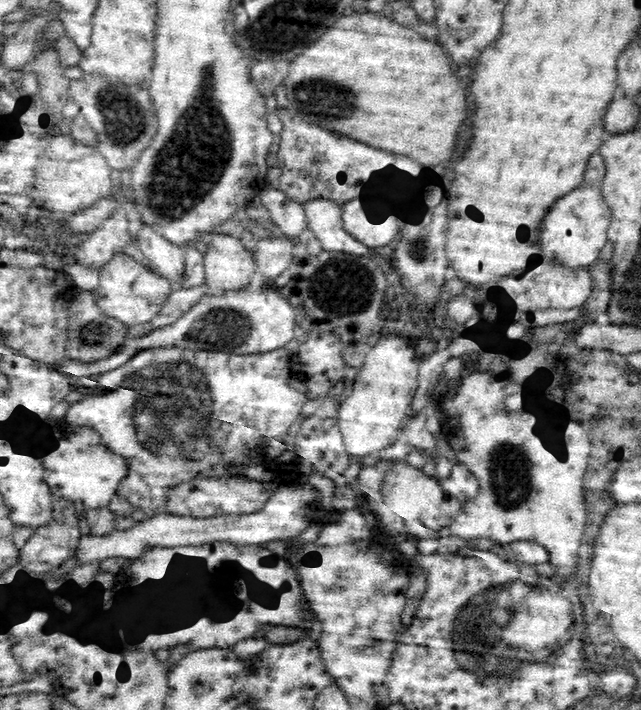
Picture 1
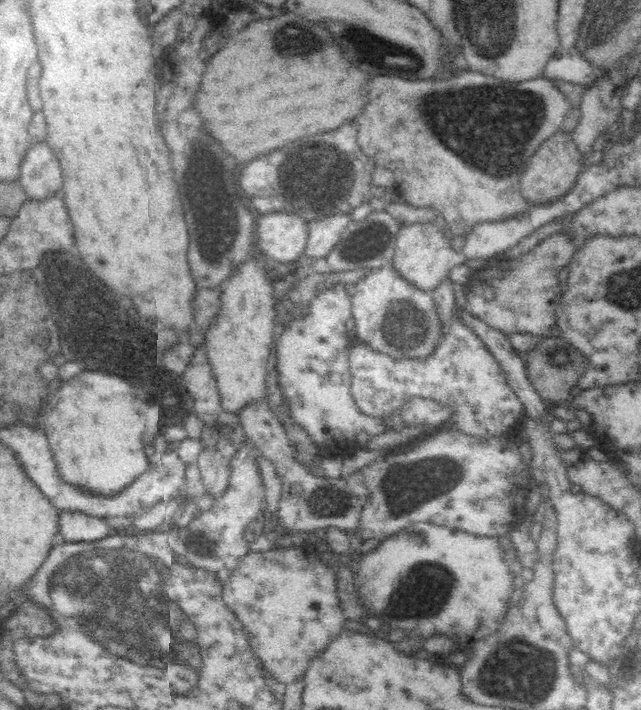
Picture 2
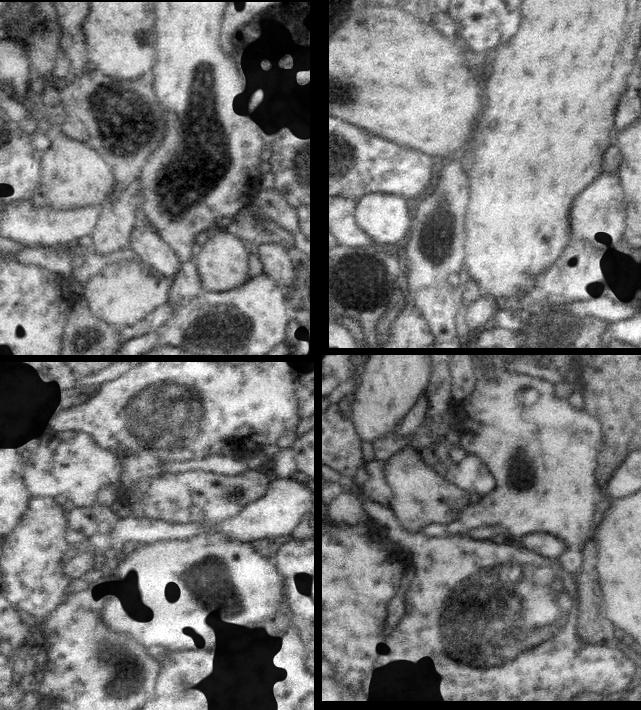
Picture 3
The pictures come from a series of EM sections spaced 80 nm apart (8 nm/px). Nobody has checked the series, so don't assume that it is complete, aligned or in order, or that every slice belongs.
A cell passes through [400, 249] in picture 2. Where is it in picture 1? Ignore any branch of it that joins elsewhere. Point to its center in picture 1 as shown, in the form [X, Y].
[229, 265]

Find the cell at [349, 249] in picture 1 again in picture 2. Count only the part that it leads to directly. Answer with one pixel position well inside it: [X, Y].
[322, 235]

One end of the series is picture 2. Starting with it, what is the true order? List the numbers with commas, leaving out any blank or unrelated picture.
2, 3, 1

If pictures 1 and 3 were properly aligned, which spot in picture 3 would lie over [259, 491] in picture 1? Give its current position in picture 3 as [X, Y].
[242, 493]

